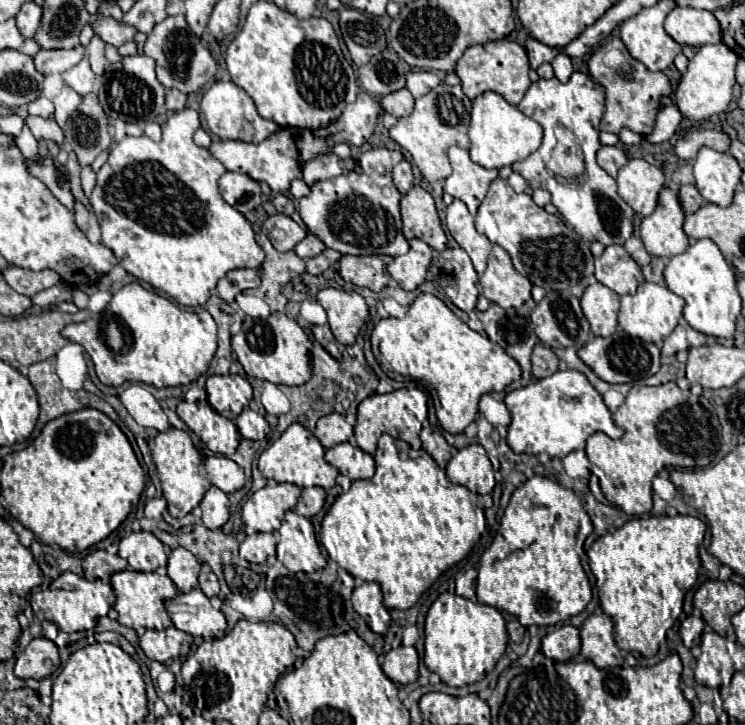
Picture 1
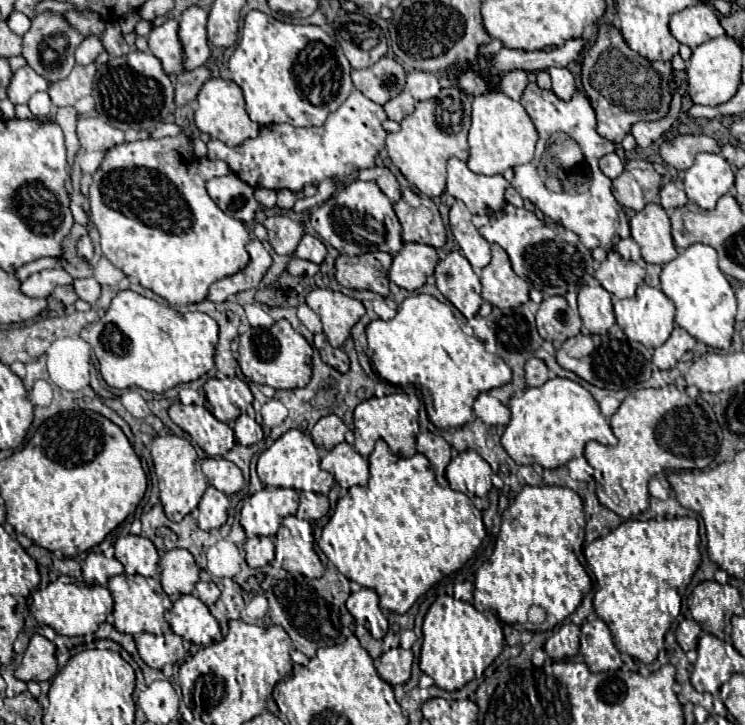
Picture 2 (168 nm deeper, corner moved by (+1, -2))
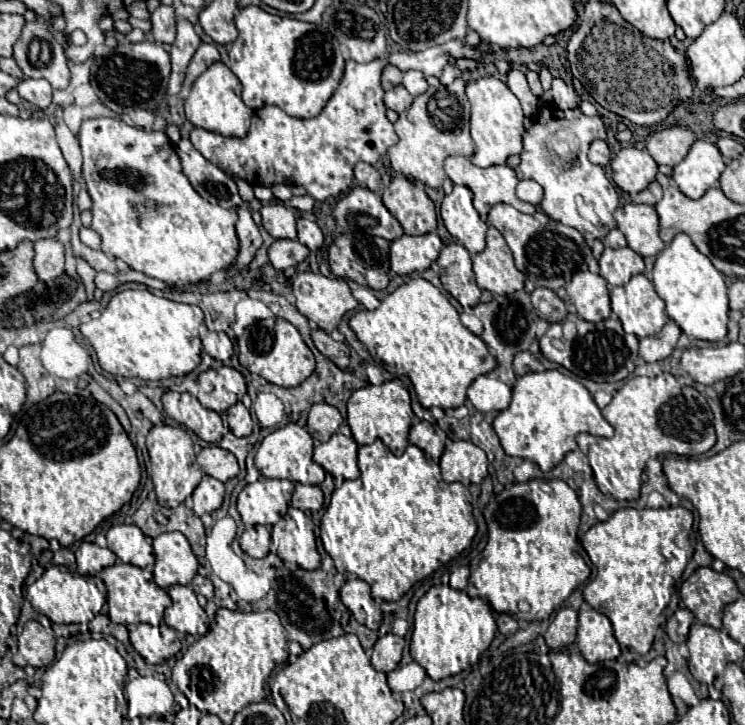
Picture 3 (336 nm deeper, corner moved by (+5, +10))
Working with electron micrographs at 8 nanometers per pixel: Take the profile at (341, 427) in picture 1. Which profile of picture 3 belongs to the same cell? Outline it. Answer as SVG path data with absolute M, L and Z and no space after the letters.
M314 404L314 408L310 408L306 426L308 426L308 432L318 442L326 442L340 428L342 422L344 422L344 418L340 416L340 412L334 406L330 406L330 404Z

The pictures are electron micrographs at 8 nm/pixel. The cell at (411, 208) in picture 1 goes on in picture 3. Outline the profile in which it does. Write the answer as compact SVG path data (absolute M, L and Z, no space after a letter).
M406 176L392 178L382 192L384 206L396 216L406 234L436 232L436 208L428 194Z

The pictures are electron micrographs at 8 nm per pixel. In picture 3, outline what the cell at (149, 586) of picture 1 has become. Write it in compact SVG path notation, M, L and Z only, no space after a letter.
M118 562L114 566L108 566L100 572L100 578L104 580L106 588L108 588L108 618L114 624L152 624L152 626L159 626L162 623L164 610L172 605L172 600L164 588L160 588L152 574L148 570L142 570L138 566L132 564L124 564Z

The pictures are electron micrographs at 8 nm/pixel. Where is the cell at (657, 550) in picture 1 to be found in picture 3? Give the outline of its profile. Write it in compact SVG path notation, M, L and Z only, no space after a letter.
M682 506L658 510L622 508L582 536L582 546L596 566L596 578L586 584L584 598L594 610L610 618L616 640L638 654L646 654L652 648L664 609L686 564L692 560L691 544L684 550L674 544L674 536L681 531L688 533L690 539L692 526L692 512Z

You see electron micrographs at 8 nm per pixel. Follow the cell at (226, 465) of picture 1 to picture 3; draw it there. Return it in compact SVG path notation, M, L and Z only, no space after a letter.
M220 446L202 448L202 452L196 456L196 460L208 476L212 476L220 482L226 482L226 480L238 476L236 456L228 450L222 450Z

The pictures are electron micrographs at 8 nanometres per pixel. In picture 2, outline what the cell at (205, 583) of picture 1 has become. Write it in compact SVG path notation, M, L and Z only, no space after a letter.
M198 582L198 584L196 584L196 596L198 596L206 606L210 606L210 604L214 604L214 602L218 600L220 590L218 590L218 586L216 586L214 582Z

